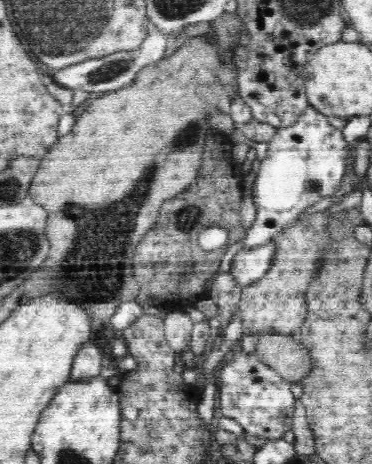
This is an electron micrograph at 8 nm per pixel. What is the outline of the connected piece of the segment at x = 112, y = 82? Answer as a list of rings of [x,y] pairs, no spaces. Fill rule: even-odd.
[[[151,21],[147,23],[147,26],[148,34],[137,49],[128,52],[115,51],[111,55],[85,60],[83,63],[76,63],[71,65],[71,67],[56,70],[57,73],[49,77],[53,77],[57,84],[63,85],[63,87],[69,87],[71,89],[69,93],[73,92],[73,89],[83,89],[83,91],[88,91],[94,96],[117,91],[118,89],[127,87],[127,85],[131,85],[133,79],[137,77],[136,73],[139,73],[146,65],[157,61],[157,59],[163,59],[165,55],[167,34],[159,31]]]

